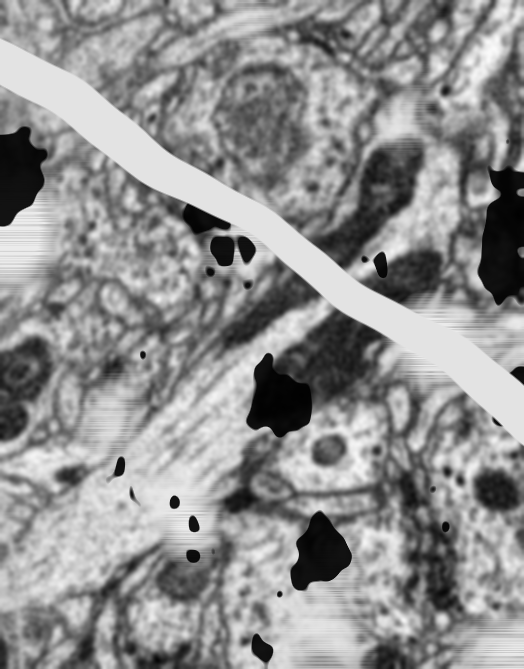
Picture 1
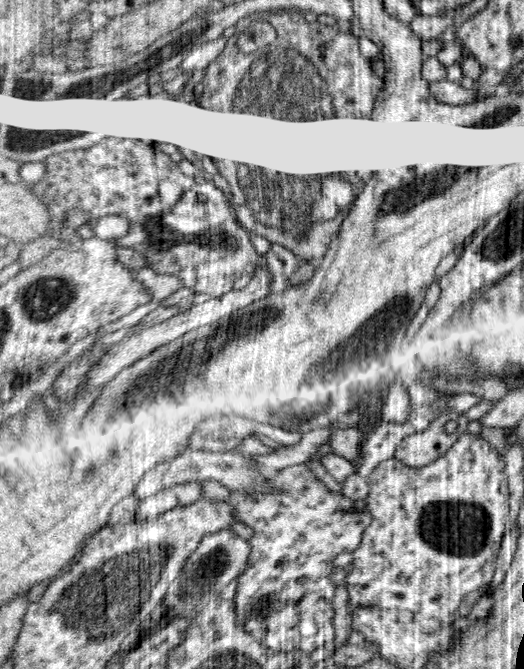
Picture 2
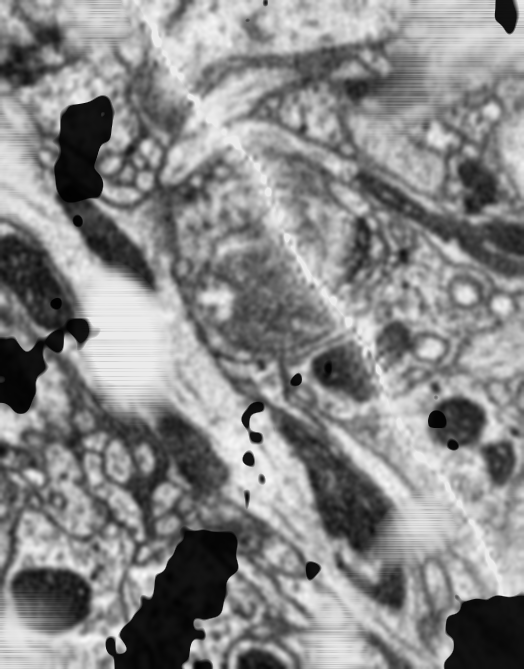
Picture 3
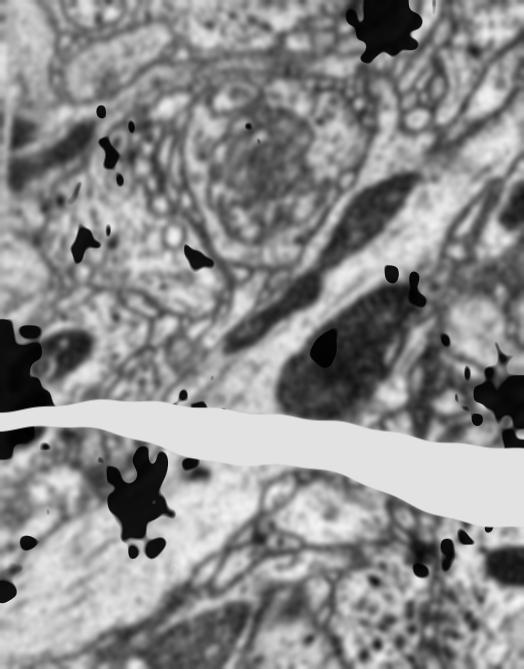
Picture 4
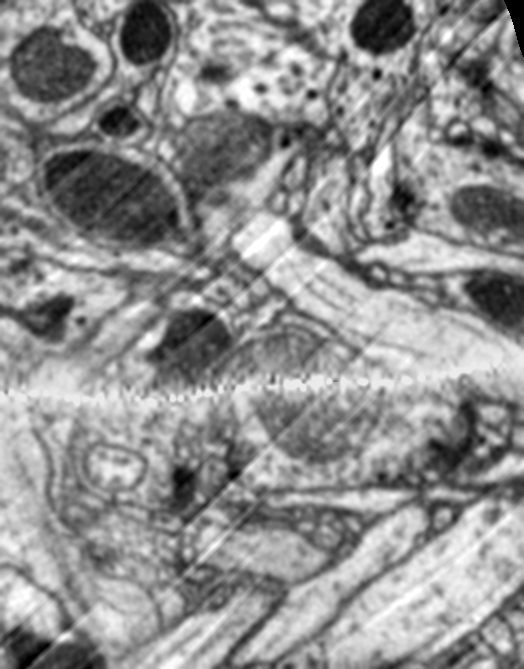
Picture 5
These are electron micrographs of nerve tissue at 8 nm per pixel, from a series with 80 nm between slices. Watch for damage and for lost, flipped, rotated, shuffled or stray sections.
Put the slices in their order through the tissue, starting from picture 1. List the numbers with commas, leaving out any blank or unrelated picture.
1, 4, 2, 3, 5

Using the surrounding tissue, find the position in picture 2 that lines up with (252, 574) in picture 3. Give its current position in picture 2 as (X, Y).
(239, 468)

